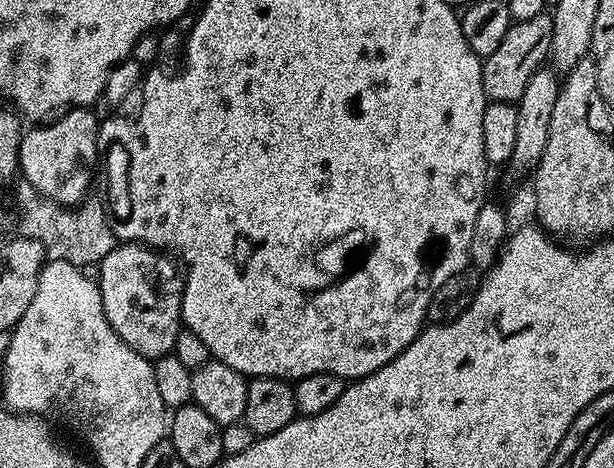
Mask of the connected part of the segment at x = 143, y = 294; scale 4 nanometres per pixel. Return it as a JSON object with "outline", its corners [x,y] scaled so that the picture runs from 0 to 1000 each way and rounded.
{"outline":[[[200,517],[169,549],[156,603],[166,628],[176,694],[221,754],[246,771],[279,756],[296,688],[300,588],[275,543],[230,519]]]}

